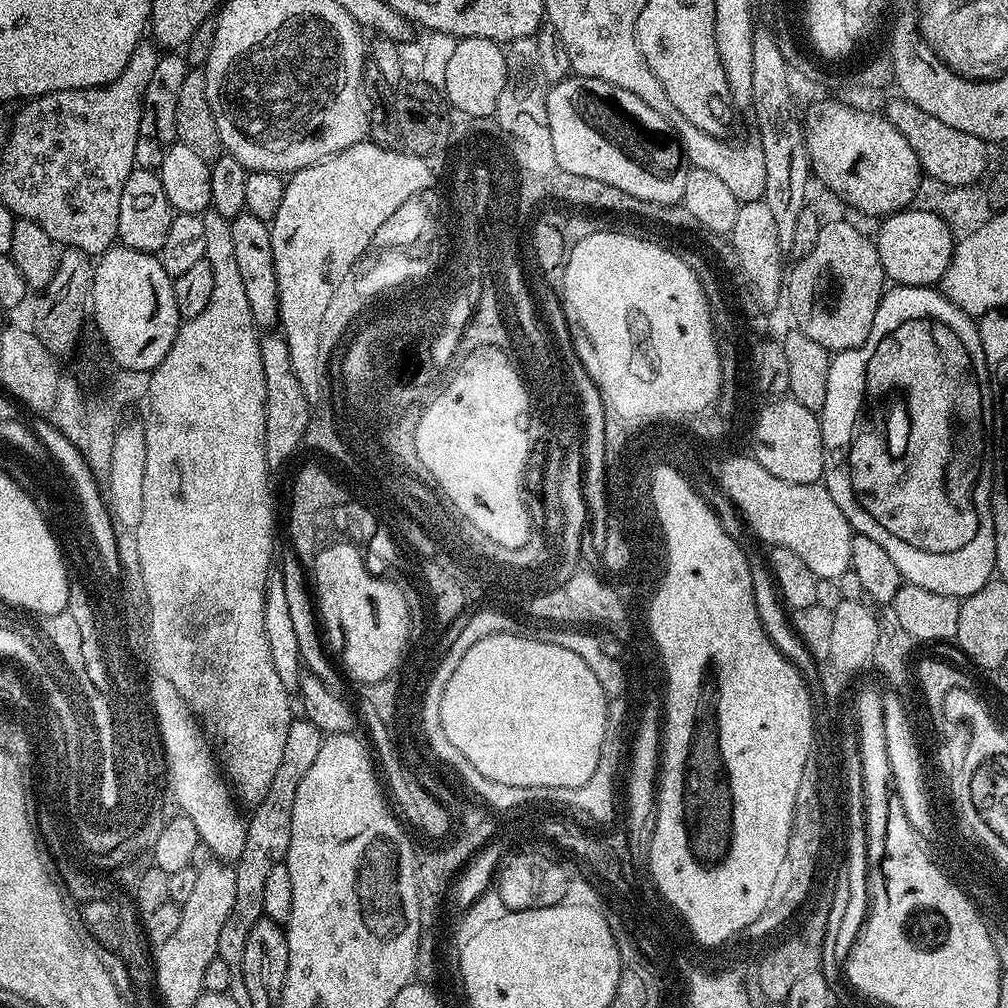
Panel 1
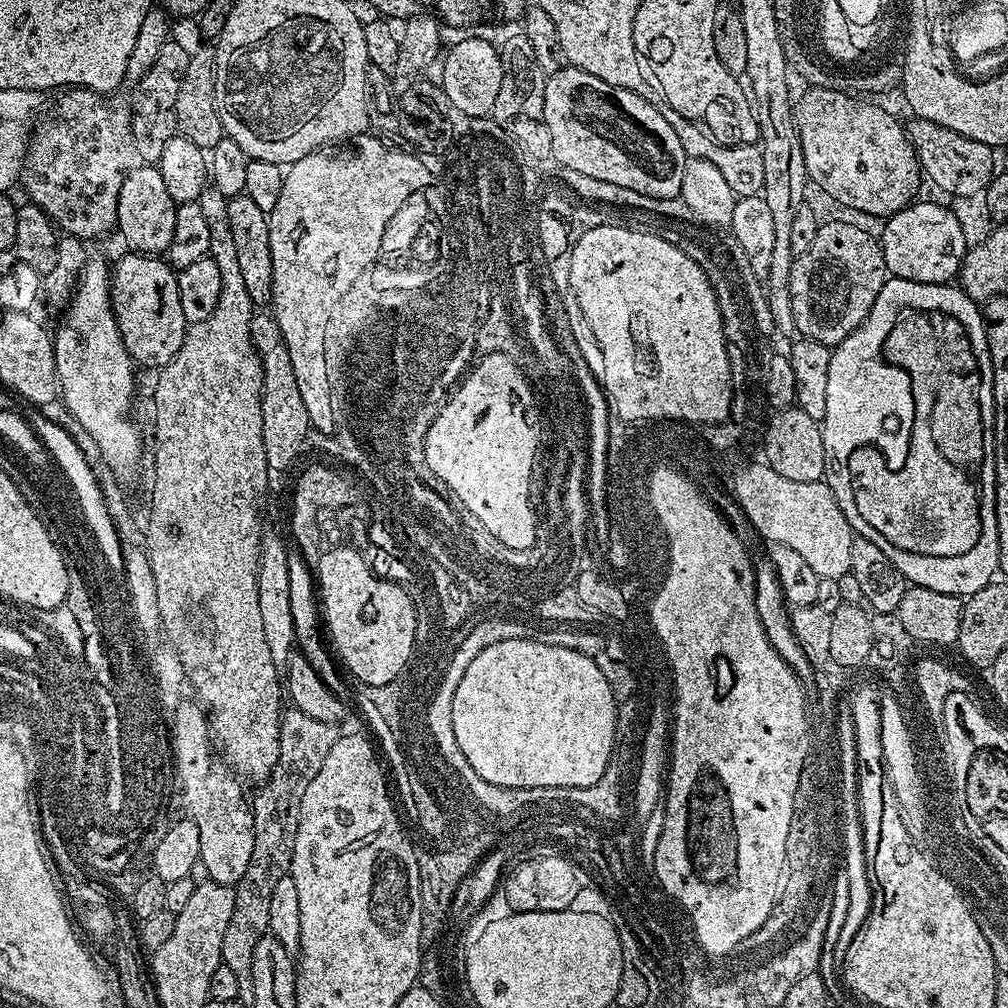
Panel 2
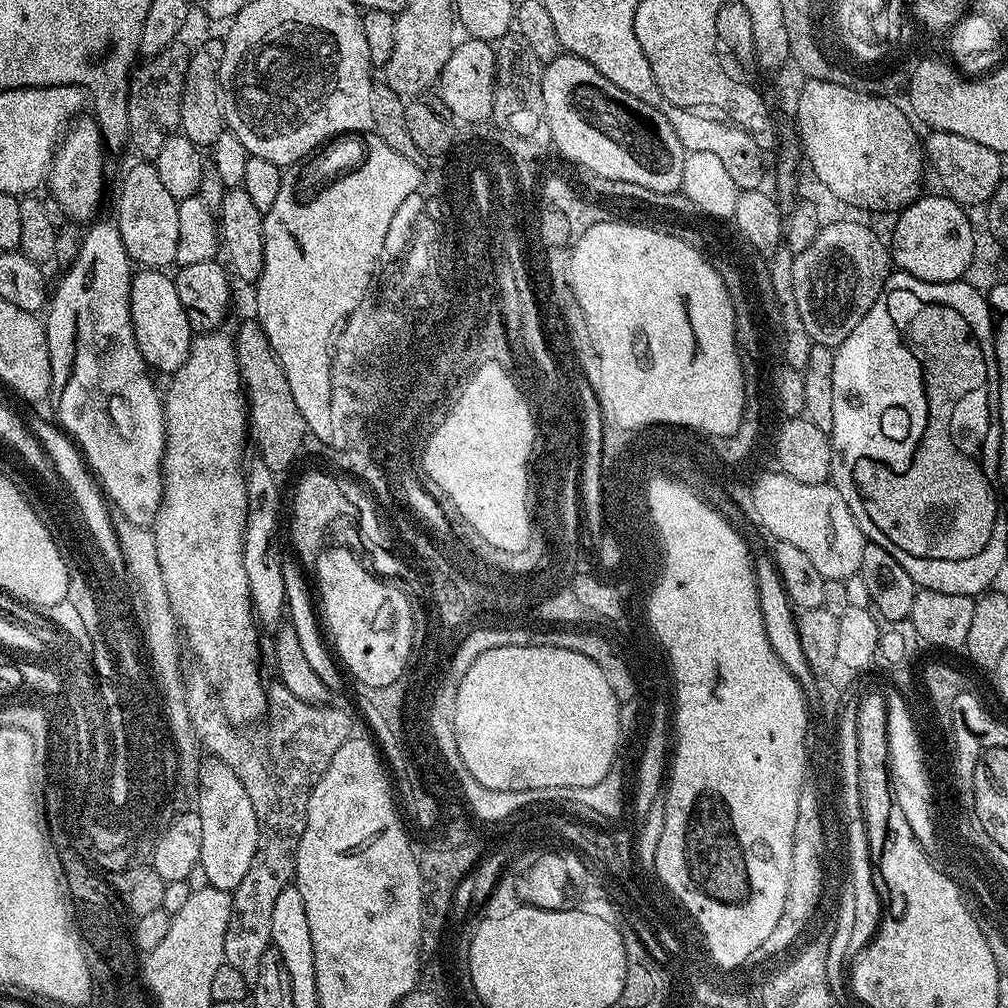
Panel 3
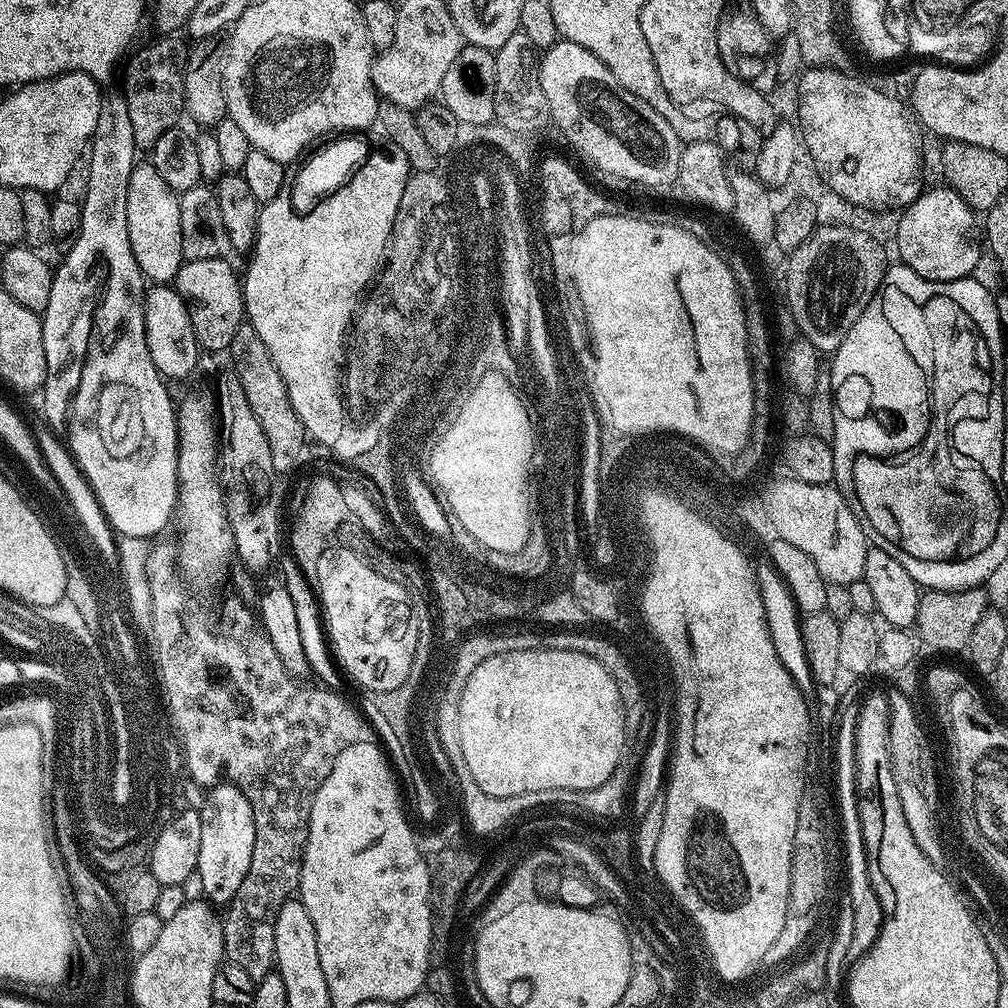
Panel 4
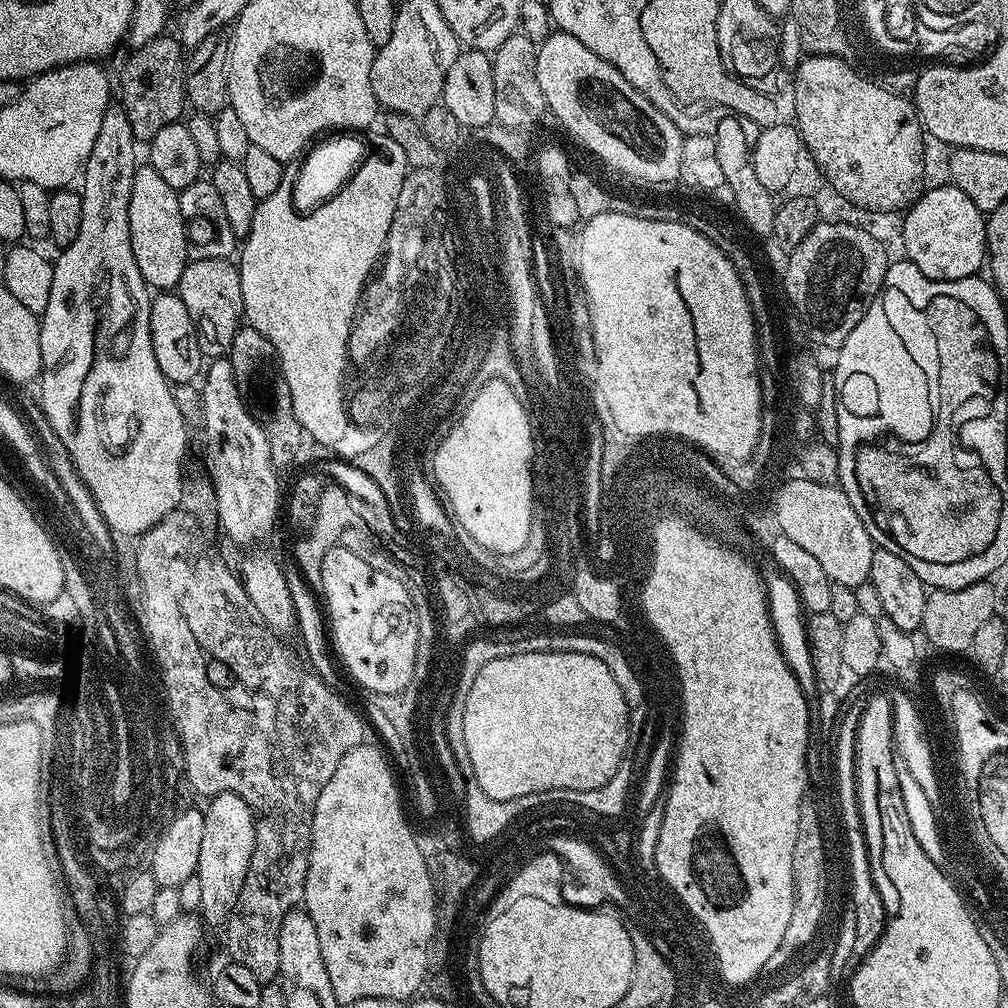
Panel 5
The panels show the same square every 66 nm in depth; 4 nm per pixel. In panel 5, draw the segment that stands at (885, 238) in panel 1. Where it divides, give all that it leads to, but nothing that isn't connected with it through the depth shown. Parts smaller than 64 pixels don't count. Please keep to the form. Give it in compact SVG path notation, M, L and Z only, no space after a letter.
M945 182L941 188L929 187L920 200L903 213L903 217L904 255L911 264L918 266L918 270L922 270L922 274L926 274L926 278L931 280L961 280L967 276L977 275L983 264L985 267L985 213L980 212L978 206L974 206L974 202L970 202L970 198L966 198L966 194L962 194L962 190L958 190L955 184Z

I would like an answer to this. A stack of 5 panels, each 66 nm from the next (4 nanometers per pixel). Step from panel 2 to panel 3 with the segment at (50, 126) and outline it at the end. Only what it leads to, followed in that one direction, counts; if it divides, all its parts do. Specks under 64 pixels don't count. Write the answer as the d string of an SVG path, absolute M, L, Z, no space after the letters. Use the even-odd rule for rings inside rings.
M92 118L84 119L77 119L65 132L63 140L57 144L55 152L52 153L52 167L48 170L46 180L46 188L52 191L51 203L56 203L68 215L69 221L80 226L95 221L101 215L100 203L104 200L104 152L106 153L99 123ZM75 188L80 204L72 201L72 191Z

